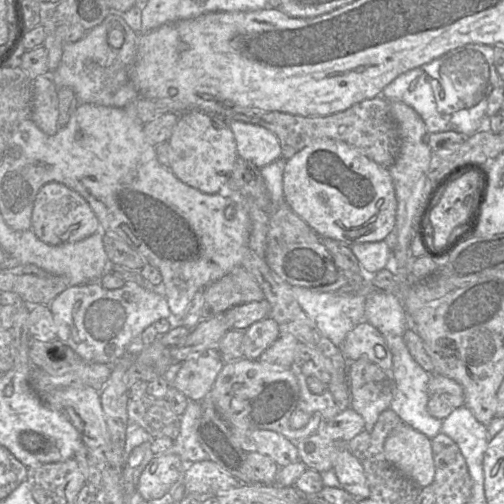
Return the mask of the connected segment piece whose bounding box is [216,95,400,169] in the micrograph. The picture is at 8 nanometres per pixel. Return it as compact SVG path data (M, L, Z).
M381 95L354 104L348 109L326 116L304 117L278 111L263 111L254 108L234 107L230 112L216 113L226 121L242 121L262 126L271 131L279 140L281 157L293 157L304 147L318 139L335 139L356 148L377 164L390 168L400 151L398 123L390 103Z

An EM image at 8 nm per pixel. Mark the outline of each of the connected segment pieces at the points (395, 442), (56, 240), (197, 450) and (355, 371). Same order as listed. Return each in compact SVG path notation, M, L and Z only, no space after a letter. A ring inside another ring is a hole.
M403 423L393 430L385 441L384 453L393 466L420 487L434 482L431 439L411 426Z
M49 182L36 195L31 230L43 242L61 245L81 241L99 231L100 223L89 203L76 191L59 182Z
M189 400L184 413L180 416L180 434L175 440L177 454L181 459L189 462L209 460L207 453L202 449L197 439L197 421L201 416L201 403Z
M359 359L348 363L347 379L351 396L350 408L363 417L364 431L369 431L373 428L379 415L391 405L394 396L394 382L391 373L382 370L367 359Z

